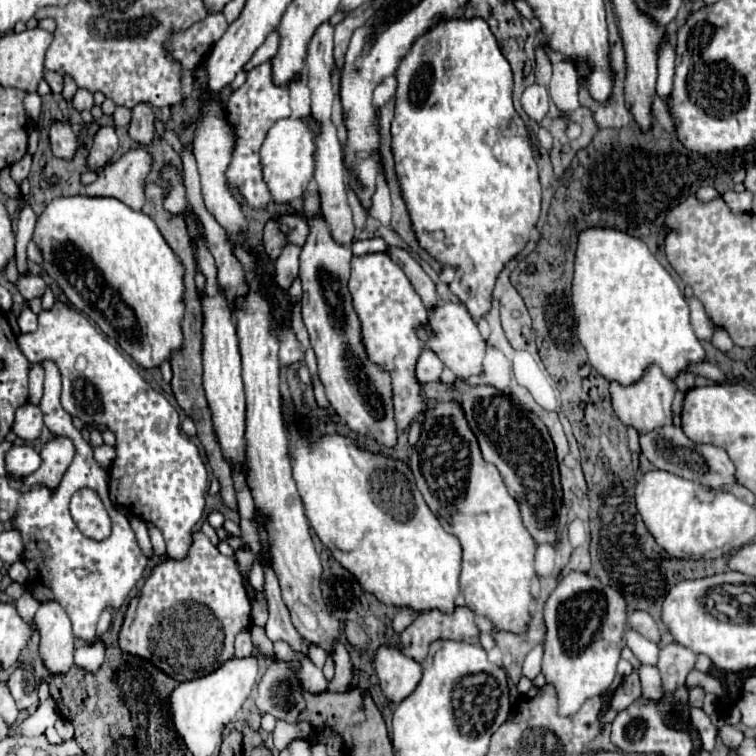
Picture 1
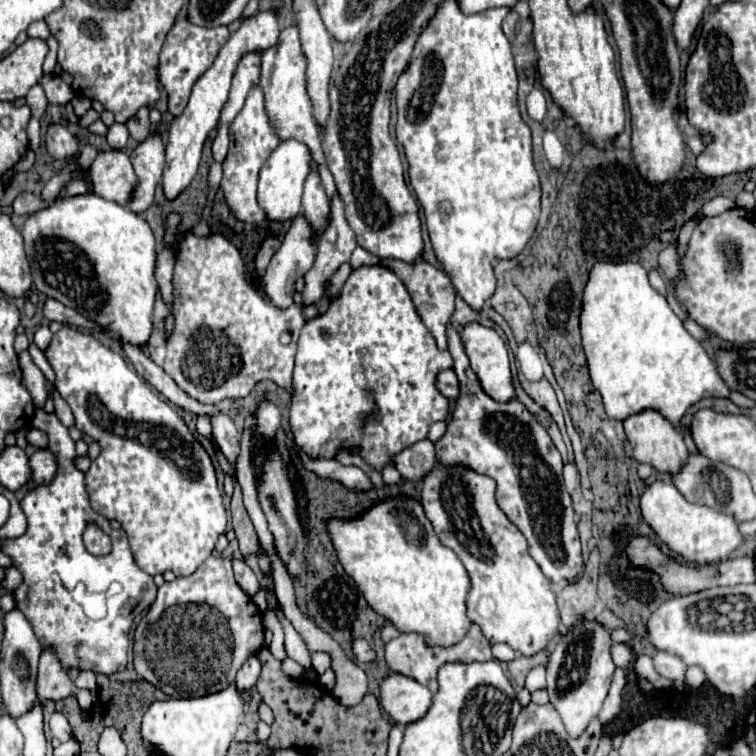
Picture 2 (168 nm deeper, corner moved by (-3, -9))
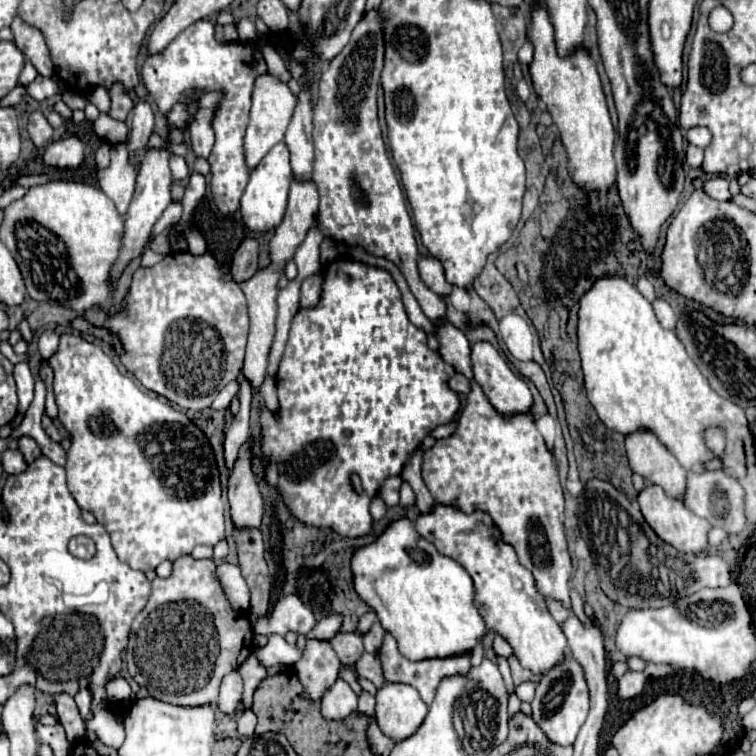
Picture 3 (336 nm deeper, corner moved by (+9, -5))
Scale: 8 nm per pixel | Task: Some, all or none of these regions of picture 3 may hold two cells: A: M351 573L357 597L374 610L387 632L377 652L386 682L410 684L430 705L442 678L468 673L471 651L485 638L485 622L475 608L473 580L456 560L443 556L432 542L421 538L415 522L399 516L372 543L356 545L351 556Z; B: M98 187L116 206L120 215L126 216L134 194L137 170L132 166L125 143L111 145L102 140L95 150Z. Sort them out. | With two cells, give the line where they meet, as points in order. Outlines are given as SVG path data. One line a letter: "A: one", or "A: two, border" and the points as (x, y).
A: two, border (387, 633), (395, 640), (397, 649), (403, 655), (413, 660), (470, 652)
B: two, border (112, 146), (110, 148), (109, 164), (106, 167), (97, 169)

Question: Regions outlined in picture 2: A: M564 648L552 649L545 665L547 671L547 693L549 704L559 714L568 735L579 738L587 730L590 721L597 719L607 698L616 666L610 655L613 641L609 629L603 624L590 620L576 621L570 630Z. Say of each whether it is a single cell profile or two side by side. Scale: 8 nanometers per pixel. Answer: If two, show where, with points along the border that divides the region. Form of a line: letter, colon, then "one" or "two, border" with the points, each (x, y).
A: one

